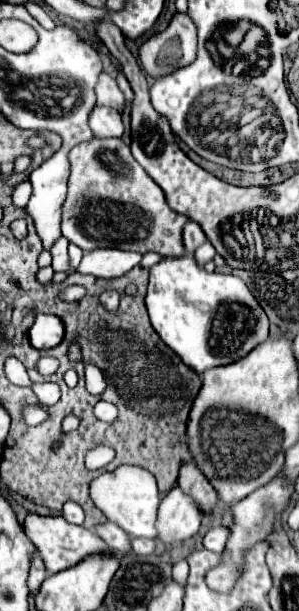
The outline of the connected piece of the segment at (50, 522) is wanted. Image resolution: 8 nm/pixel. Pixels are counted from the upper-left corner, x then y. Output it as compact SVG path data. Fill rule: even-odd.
M27 513L25 521L23 521L23 529L25 529L27 537L35 543L35 547L39 551L39 557L47 565L47 573L49 575L59 573L63 569L69 569L75 563L81 563L89 555L103 553L103 555L117 555L117 557L121 557L119 551L115 551L107 543L103 543L103 539L99 535L95 535L91 529L85 529L83 525L67 523L63 517L41 517L37 513Z

